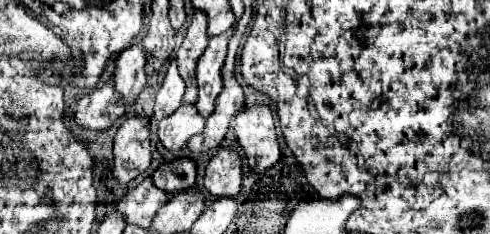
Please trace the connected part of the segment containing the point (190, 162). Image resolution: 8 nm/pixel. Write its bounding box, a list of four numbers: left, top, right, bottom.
[154,157,196,193]

